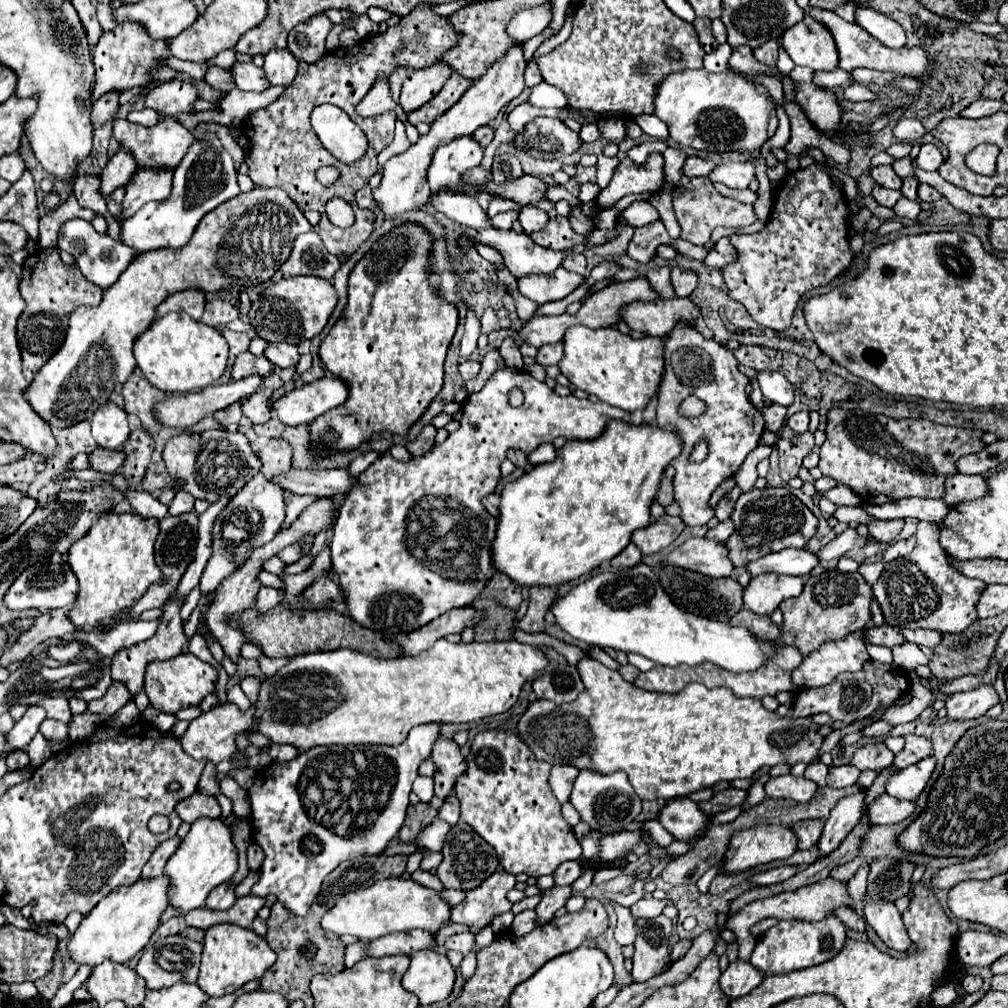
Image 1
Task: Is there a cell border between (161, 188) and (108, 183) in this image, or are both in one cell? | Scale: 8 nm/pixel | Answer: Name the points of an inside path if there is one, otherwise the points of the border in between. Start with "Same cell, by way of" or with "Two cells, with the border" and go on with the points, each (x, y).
Two cells, with the border (123, 186), (125, 184), (128, 184), (129, 178), (131, 178), (131, 176), (135, 173), (135, 170), (138, 170), (138, 168)

